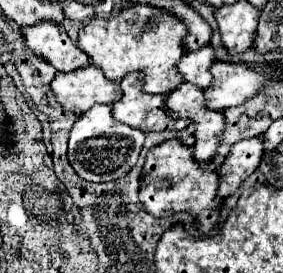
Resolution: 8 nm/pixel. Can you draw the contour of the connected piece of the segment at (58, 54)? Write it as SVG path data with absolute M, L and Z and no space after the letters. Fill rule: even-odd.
M54 21L22 25L20 33L24 37L26 51L38 59L46 59L56 71L74 71L88 63L88 55L80 51Z

